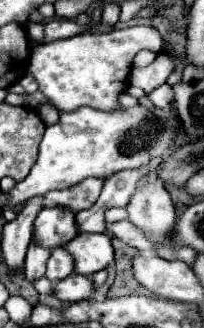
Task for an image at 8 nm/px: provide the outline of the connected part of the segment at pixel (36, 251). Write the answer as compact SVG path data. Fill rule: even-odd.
M31 239L29 249L27 249L27 257L25 257L25 265L23 265L27 281L35 281L45 275L45 263L47 263L49 255L51 255L49 249L41 247L35 239Z

